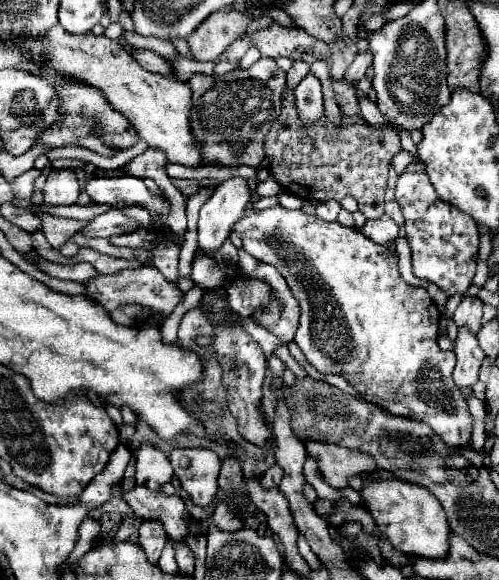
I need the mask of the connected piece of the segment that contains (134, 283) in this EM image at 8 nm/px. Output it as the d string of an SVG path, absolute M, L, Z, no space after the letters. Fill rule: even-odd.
M142 266L138 270L120 270L114 276L100 274L92 282L88 282L86 288L108 312L122 304L142 304L154 306L154 310L164 310L166 314L170 314L184 300L184 292L178 288L178 284L168 282L154 266Z

